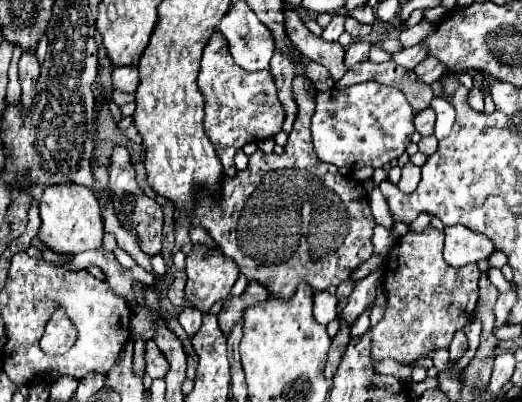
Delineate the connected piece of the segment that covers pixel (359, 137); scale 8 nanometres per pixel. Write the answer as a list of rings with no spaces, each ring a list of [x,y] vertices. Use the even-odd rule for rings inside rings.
[[[365,81],[337,93],[331,89],[317,95],[311,133],[315,153],[325,163],[347,169],[383,167],[405,151],[411,143],[413,131],[414,110],[405,95],[395,87]]]

